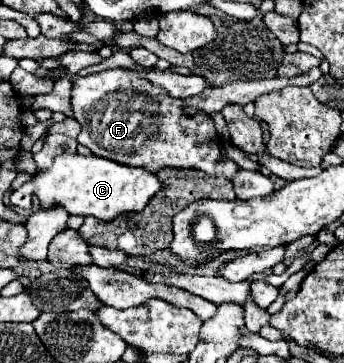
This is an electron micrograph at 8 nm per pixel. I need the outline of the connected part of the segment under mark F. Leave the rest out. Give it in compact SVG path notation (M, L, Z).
M107 69L99 73L89 73L85 77L77 77L71 89L71 113L73 119L81 123L81 133L77 141L87 147L93 155L111 159L115 163L127 167L143 167L151 173L157 173L165 165L173 167L191 167L201 169L211 175L223 175L233 179L237 173L237 165L229 159L221 159L221 147L215 143L217 131L211 117L183 117L183 109L179 109L181 99L169 97L165 89L151 85L147 79L141 79L133 71L125 69Z

